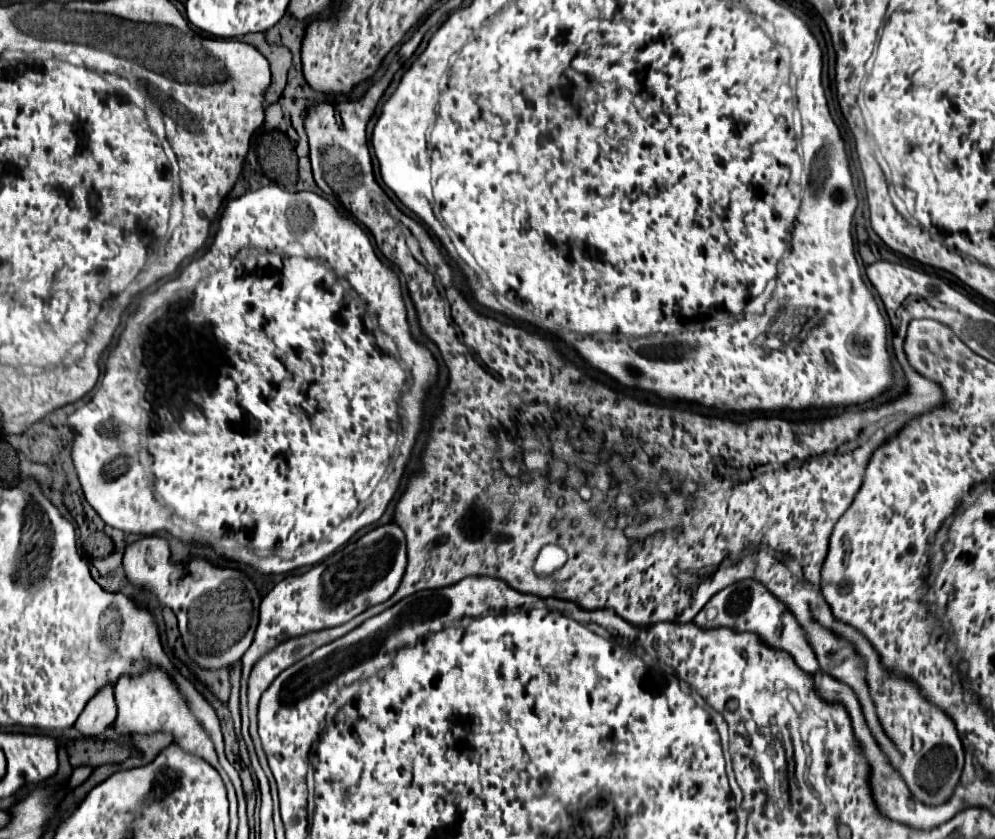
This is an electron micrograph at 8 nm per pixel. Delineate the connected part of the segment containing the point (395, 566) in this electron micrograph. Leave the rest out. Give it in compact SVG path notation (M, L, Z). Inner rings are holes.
M385 524L371 530L357 542L337 550L309 572L301 576L287 576L261 602L255 640L243 656L243 674L251 672L253 664L269 650L269 644L279 644L287 638L313 630L335 628L367 608L389 600L397 592L405 568L407 546L403 530L397 524Z

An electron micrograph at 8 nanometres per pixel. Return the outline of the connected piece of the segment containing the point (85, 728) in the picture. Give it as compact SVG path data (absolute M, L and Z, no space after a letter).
M105 686L99 694L95 694L85 710L81 712L79 720L75 722L75 728L83 736L99 736L103 730L107 730L115 722L115 698L113 698L113 686Z

